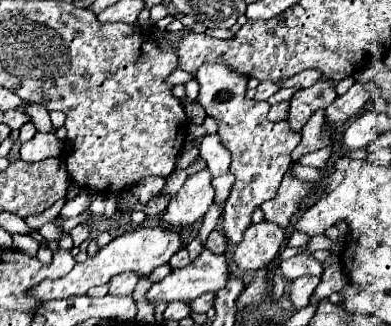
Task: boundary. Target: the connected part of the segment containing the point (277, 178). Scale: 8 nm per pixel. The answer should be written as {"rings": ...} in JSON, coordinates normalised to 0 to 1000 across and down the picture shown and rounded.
{"rings":[[[519,196],[504,215],[504,252],[514,258],[514,282],[504,313],[529,331],[529,350],[540,362],[550,362],[550,374],[560,380],[560,417],[565,436],[575,442],[575,454],[591,466],[596,491],[591,491],[591,528],[606,540],[591,595],[575,620],[575,650],[570,650],[570,712],[591,742],[616,742],[621,730],[621,706],[632,706],[632,693],[642,693],[642,656],[652,650],[652,638],[668,632],[668,620],[693,613],[708,595],[708,577],[719,564],[724,534],[739,521],[744,509],[744,466],[754,460],[754,448],[770,436],[770,405],[749,405],[739,374],[688,374],[683,368],[683,344],[688,344],[688,319],[683,313],[657,313],[657,307],[632,307],[627,282],[632,282],[632,239],[621,239],[616,227],[601,227],[586,202],[570,196]]]}

